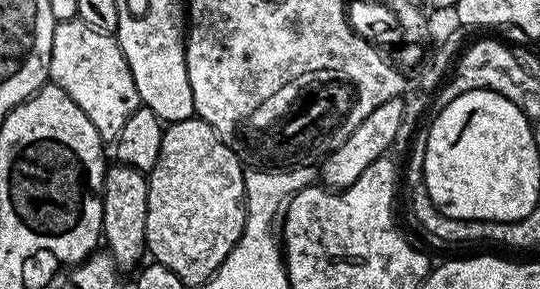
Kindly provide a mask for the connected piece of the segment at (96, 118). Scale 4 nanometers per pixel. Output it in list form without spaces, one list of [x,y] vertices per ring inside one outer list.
[[[77,20],[55,25],[48,78],[80,104],[80,112],[92,120],[92,128],[96,128],[106,144],[113,143],[120,132],[124,132],[124,124],[128,124],[132,112],[136,112],[140,105],[136,80],[132,80],[132,72],[117,37],[96,32],[96,28],[88,28],[88,24]]]

